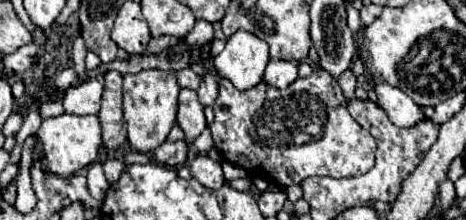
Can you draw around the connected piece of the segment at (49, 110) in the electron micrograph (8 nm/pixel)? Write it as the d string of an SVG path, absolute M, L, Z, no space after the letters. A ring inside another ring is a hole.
M50 101L50 103L42 105L42 109L40 109L40 117L42 117L42 119L58 117L58 115L62 115L62 113L64 113L64 107L62 107L60 101Z

